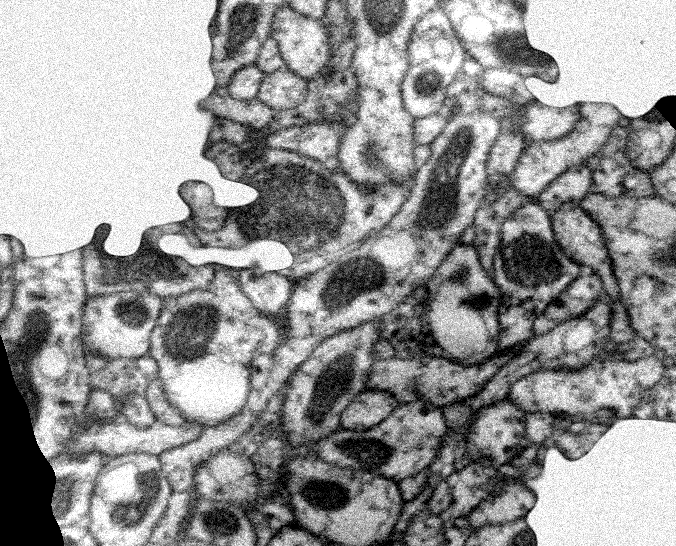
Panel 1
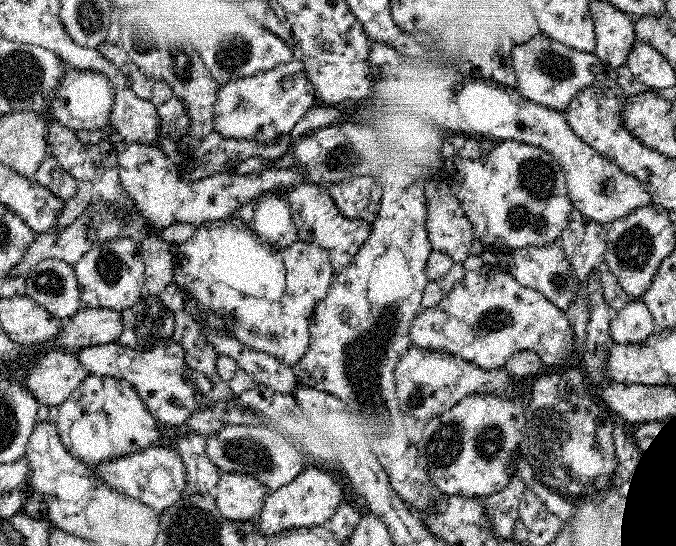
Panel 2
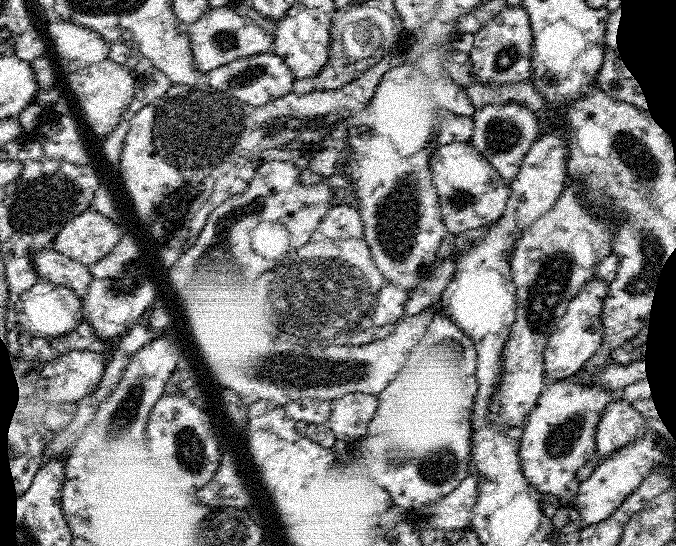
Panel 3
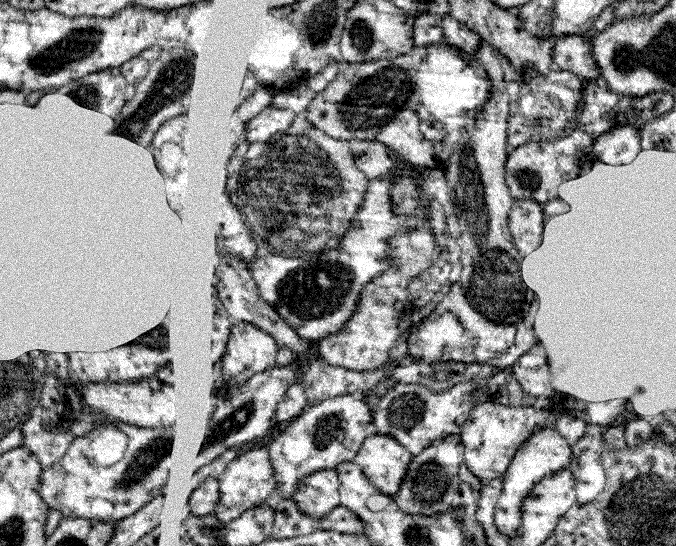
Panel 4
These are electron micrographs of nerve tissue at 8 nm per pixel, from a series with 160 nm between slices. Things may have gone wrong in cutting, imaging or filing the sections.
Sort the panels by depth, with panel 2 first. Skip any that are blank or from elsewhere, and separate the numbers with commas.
2, 3, 4, 1

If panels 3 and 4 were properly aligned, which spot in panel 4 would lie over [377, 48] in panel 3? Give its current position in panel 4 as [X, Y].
[533, 98]

